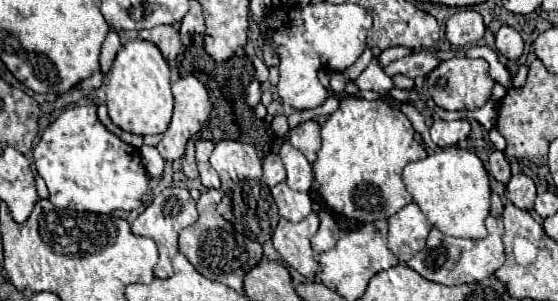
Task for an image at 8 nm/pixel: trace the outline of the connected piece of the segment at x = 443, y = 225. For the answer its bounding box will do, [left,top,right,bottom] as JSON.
[404,146,490,238]

